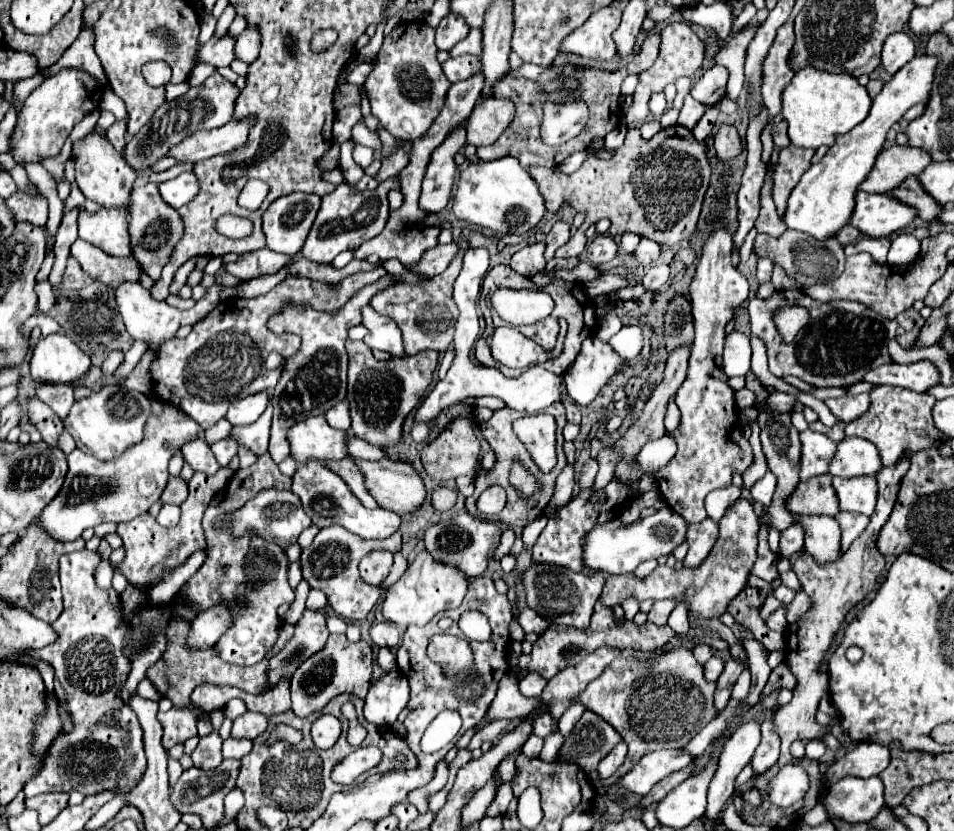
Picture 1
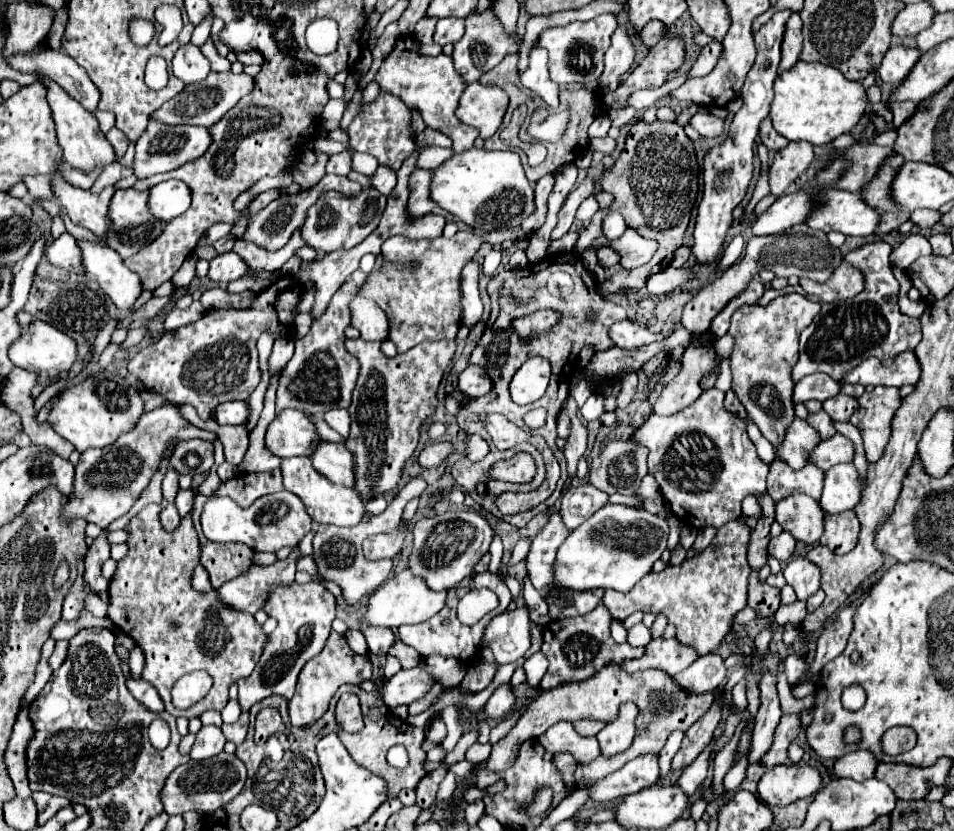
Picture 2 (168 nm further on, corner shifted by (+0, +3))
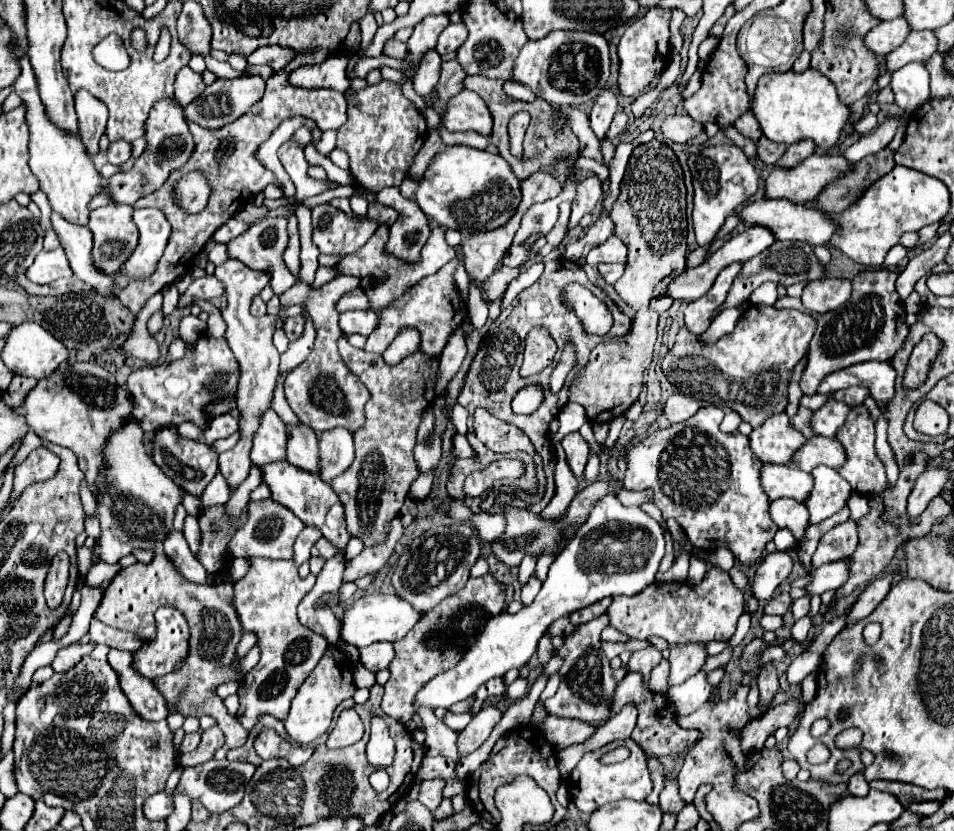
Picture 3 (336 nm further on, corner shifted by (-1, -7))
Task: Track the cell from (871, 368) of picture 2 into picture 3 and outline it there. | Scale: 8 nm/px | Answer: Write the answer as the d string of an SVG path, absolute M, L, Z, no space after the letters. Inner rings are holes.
M865 361L851 365L847 369L829 373L821 383L817 393L831 393L847 387L869 387L875 401L889 401L893 397L895 369L887 361Z

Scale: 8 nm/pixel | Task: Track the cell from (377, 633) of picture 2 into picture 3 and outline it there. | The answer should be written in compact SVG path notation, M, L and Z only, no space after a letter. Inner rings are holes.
M373 643L369 647L359 649L361 665L373 673L389 667L391 659L393 659L393 645L391 643Z

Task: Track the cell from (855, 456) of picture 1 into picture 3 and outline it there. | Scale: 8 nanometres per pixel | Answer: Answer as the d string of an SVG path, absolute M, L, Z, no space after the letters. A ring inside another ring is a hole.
M815 435L815 437L807 439L801 445L801 449L795 451L791 461L797 469L801 469L805 473L811 473L819 465L839 469L845 463L845 451L837 439L827 439L827 437Z

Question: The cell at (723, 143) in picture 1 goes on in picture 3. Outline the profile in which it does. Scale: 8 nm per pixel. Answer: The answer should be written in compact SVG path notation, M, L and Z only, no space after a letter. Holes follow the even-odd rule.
M671 115L661 123L661 135L673 143L687 143L703 131L703 125L689 115Z

